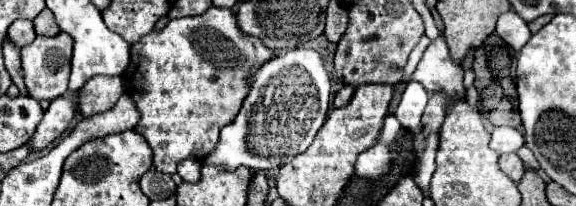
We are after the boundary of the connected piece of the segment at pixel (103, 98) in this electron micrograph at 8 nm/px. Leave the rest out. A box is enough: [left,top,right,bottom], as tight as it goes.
[79,76,125,118]

